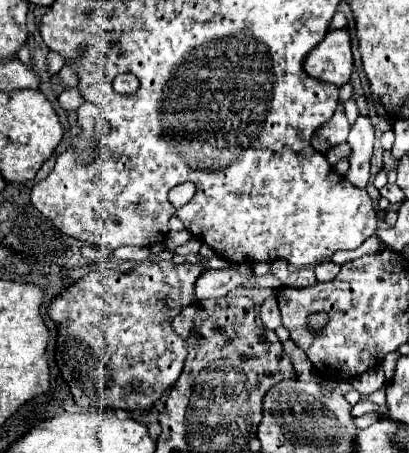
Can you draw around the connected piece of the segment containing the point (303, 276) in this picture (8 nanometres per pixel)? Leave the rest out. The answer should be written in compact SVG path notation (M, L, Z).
M275 260L271 264L271 272L281 280L281 286L291 286L291 288L307 288L317 282L313 268L303 268L303 270L293 270L289 268L287 262Z

